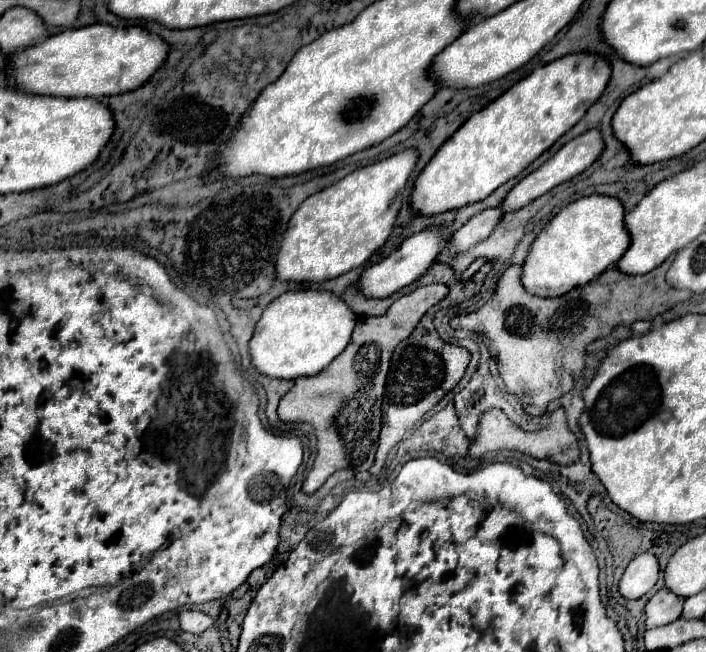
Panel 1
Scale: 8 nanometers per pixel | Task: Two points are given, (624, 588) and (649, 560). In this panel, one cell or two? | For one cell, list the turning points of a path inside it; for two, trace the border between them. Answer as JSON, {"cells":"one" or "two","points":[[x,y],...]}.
{"cells":"one","points":[[638,575]]}

